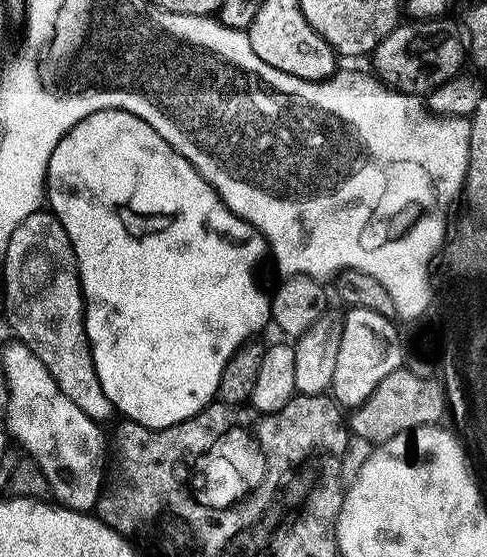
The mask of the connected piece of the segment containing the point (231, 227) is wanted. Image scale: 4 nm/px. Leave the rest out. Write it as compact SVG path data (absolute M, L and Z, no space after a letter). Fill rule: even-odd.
M112 109L83 119L69 133L64 134L51 150L49 180L47 182L47 205L61 220L73 244L77 256L77 266L81 276L81 290L85 296L85 330L89 336L89 346L93 352L95 371L103 383L103 391L113 404L114 410L126 418L138 416L137 405L141 405L139 420L148 429L175 427L195 415L204 413L214 404L223 379L223 371L231 363L235 354L246 348L265 328L270 328L273 316L273 303L270 294L265 294L261 277L257 272L261 264L270 256L269 244L255 227L239 219L222 203L220 195L213 190L211 183L197 173L197 168L183 155L179 155L165 142L163 135L155 131L143 119Z

